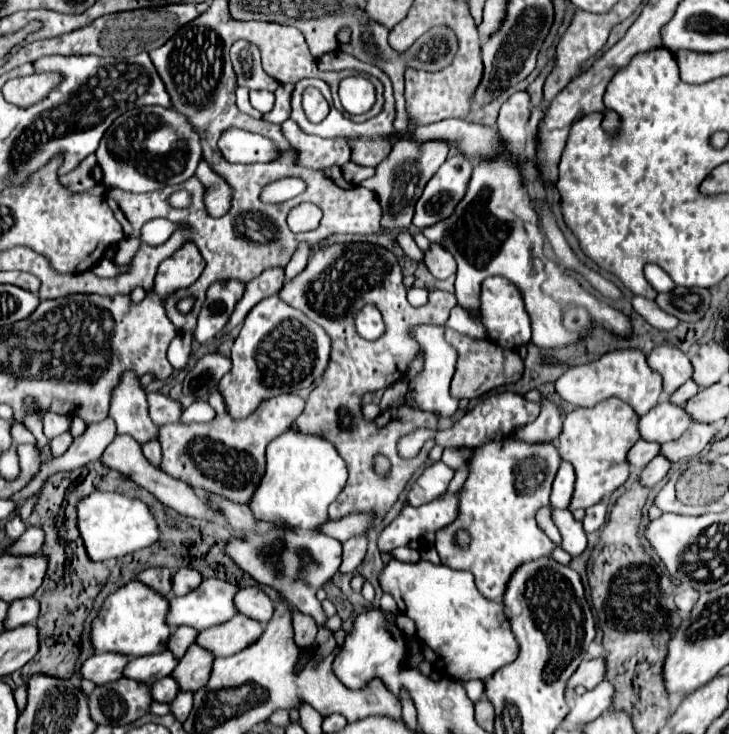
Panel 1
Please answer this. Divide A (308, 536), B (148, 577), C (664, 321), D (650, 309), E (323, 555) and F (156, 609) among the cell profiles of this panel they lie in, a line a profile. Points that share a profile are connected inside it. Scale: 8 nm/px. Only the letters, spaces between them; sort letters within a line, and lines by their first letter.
A E
B
C D
F

